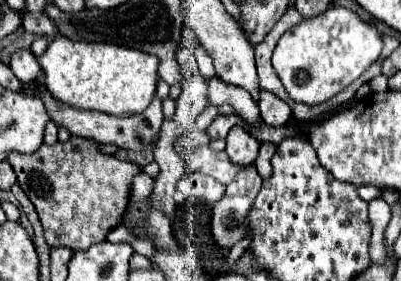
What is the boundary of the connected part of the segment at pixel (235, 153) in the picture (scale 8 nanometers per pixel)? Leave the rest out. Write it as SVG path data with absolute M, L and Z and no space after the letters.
M235 125L227 135L227 155L233 163L249 167L259 155L259 141L241 125Z

